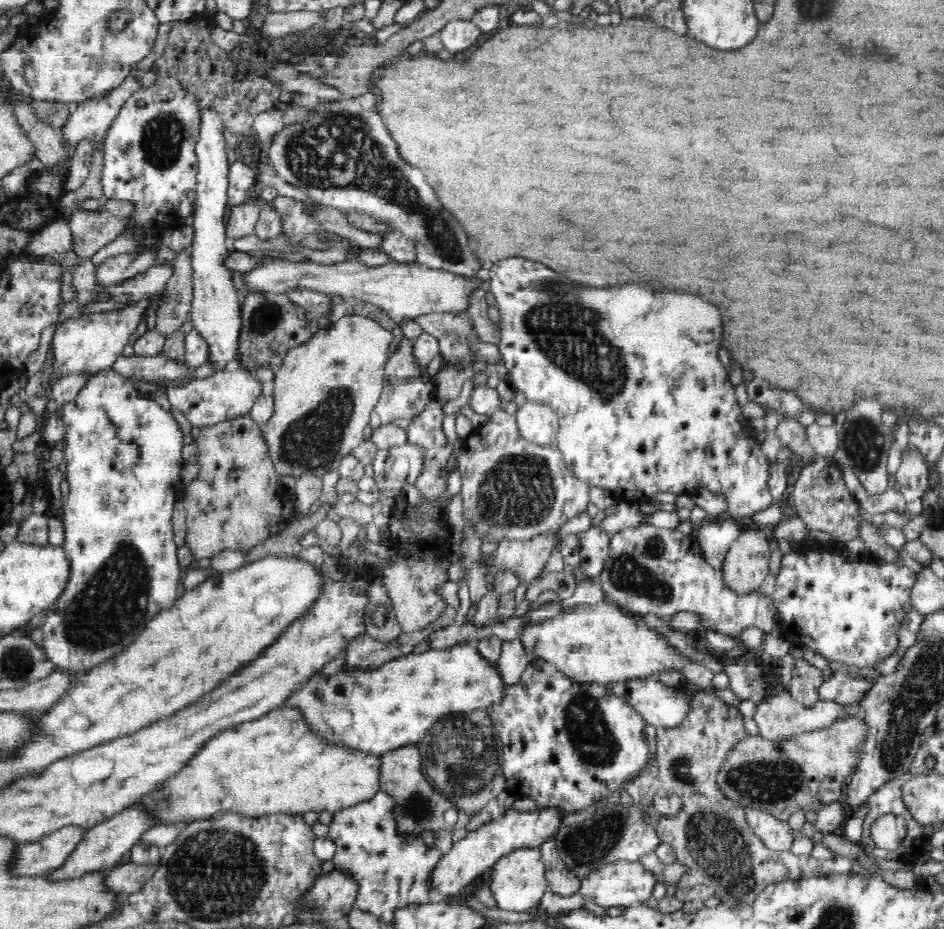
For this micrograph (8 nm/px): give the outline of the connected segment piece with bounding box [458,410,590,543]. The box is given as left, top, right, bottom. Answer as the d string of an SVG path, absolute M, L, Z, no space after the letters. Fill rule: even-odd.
M502 410L492 414L487 423L476 429L476 432L462 444L460 456L458 456L458 472L462 476L462 516L474 526L474 530L478 532L482 540L491 538L497 543L504 538L512 542L530 541L544 532L559 530L564 522L586 511L588 502L590 502L589 484L572 478L574 482L580 484L582 498L574 498L572 502L566 502L564 498L566 494L556 492L554 486L550 484L548 468L544 466L544 460L536 456L538 447L538 445L534 446L534 443L528 443L520 436L516 416Z

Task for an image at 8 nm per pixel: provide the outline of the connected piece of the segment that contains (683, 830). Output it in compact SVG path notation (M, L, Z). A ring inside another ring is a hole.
M705 690L688 694L688 705L690 710L684 720L674 730L666 730L678 740L657 740L650 772L624 786L638 808L645 810L648 824L656 829L661 842L675 849L677 860L686 871L677 883L677 899L687 903L715 897L727 906L752 905L770 884L808 879L810 872L816 877L810 858L789 851L766 850L749 826L745 810L724 797L718 788L716 774L724 756L747 735L742 713ZM664 790L682 798L684 806L675 817L665 817L653 807L654 794Z

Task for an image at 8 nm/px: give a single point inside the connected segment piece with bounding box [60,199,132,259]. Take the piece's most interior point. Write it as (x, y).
(91, 229)

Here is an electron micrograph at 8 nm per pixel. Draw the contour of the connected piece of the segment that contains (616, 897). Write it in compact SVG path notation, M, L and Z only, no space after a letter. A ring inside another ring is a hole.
M616 861L590 872L587 876L580 877L581 886L579 892L586 901L593 902L599 907L632 907L638 903L647 902L652 896L658 878L652 872L648 872L639 861L631 863Z

